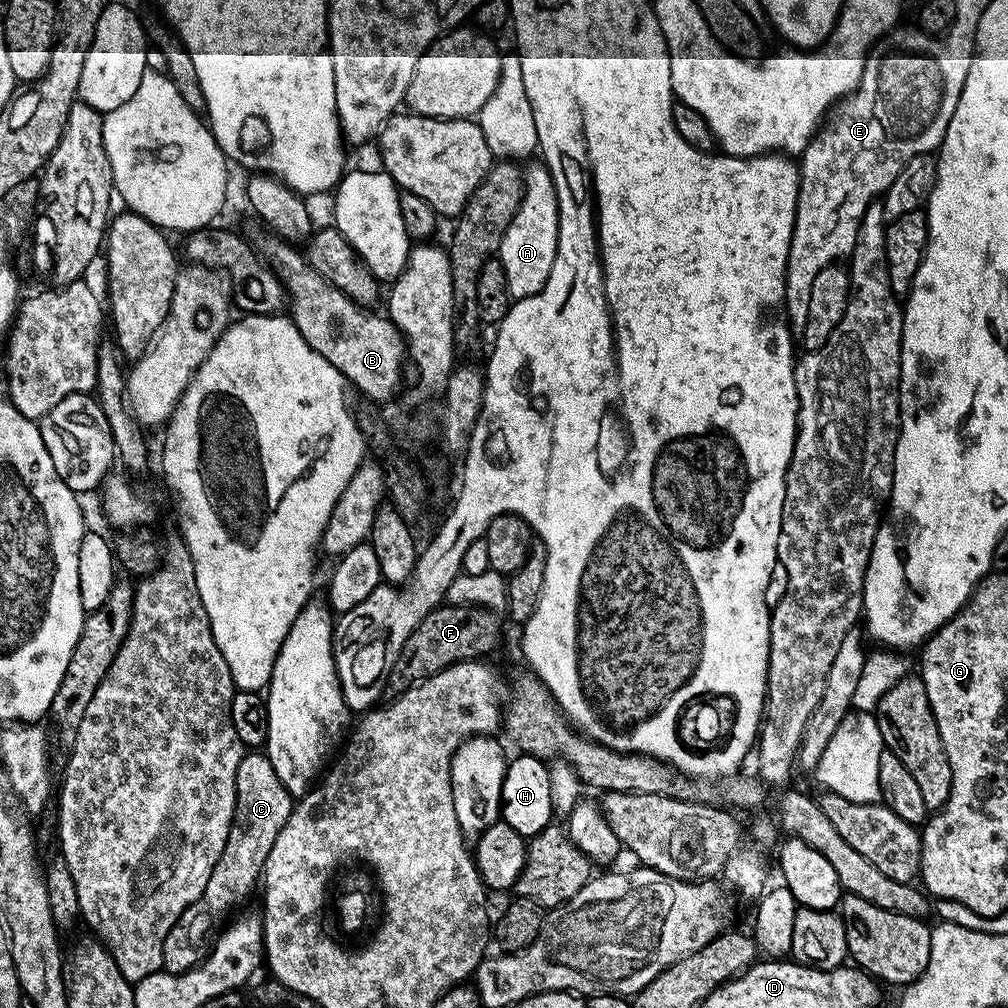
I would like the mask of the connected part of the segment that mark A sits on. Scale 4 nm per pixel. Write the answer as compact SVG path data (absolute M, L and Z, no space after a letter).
M540 162L530 165L529 168L525 167L523 173L524 200L518 206L518 214L514 214L514 218L502 238L498 253L500 265L506 274L508 293L512 296L513 301L533 296L542 290L546 278L550 278L550 266L554 266L554 254L558 246L558 218L560 217L560 211L558 210L556 187L552 181L552 176L548 173L543 163Z

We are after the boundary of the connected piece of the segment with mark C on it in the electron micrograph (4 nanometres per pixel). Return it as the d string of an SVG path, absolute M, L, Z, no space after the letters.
M260 750L245 751L236 775L236 816L232 819L232 829L226 838L226 846L218 862L212 867L210 882L206 882L206 890L202 890L202 898L198 898L198 902L191 904L178 918L170 934L166 934L166 942L162 946L163 971L188 972L208 955L214 933L229 919L228 911L238 907L255 888L257 891L264 874L264 863L270 854L270 849L274 847L274 838L278 838L278 830L286 826L293 807L294 799L282 784L282 779L278 778L278 774L274 774L274 766L270 766L270 758L267 754Z

